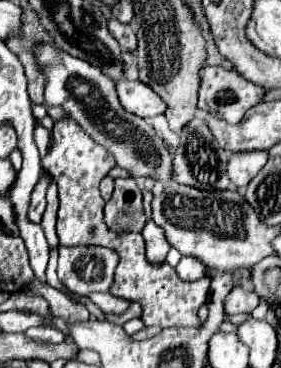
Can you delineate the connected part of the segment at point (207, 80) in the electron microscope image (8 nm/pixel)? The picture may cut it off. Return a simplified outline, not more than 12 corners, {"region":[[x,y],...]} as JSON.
{"region":[[205,65],[197,107],[237,123],[265,91],[237,71]]}

